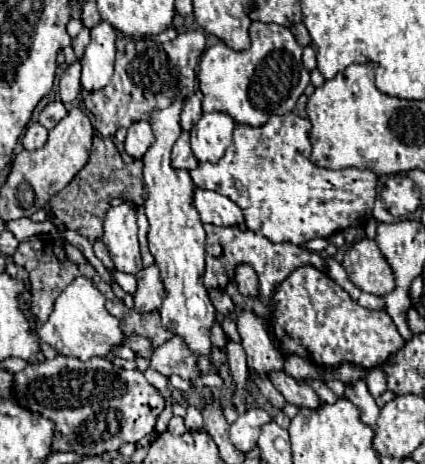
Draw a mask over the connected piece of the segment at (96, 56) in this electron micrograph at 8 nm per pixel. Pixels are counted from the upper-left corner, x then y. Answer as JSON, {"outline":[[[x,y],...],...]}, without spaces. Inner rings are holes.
{"outline":[[[100,20],[90,30],[90,44],[80,60],[82,64],[82,88],[86,92],[102,90],[110,84],[114,72],[114,56],[116,56],[116,30],[106,20]]]}

